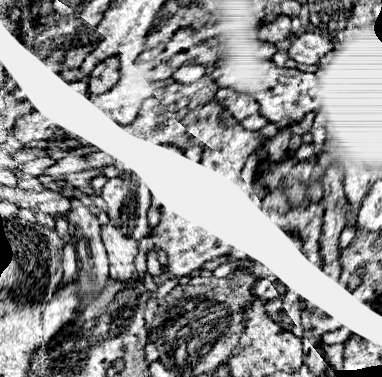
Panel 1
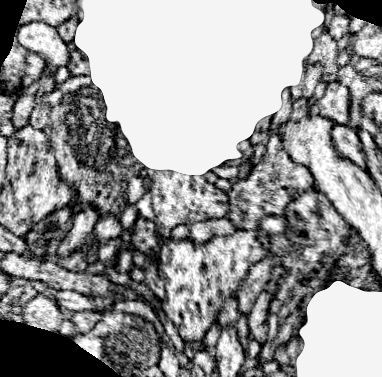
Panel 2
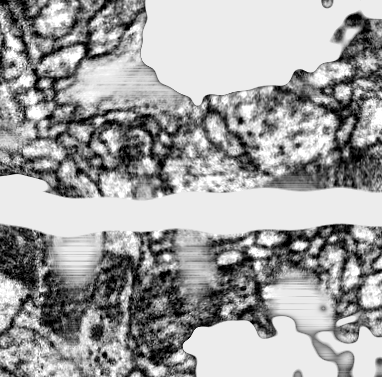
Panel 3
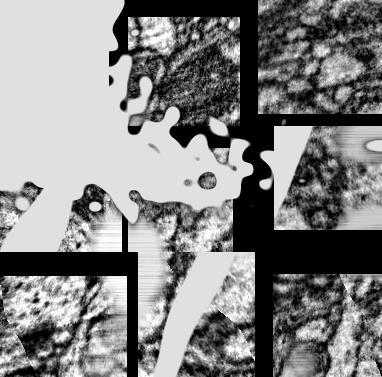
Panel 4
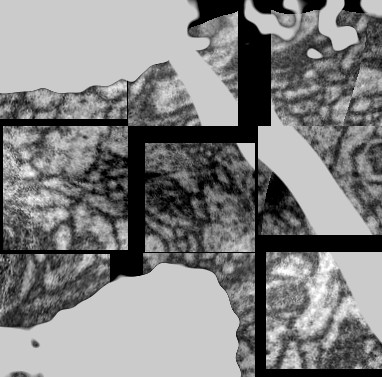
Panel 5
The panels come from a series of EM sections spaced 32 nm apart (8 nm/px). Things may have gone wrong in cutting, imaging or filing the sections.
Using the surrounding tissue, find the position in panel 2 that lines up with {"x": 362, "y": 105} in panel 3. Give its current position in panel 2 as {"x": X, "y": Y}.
{"x": 189, "y": 371}

